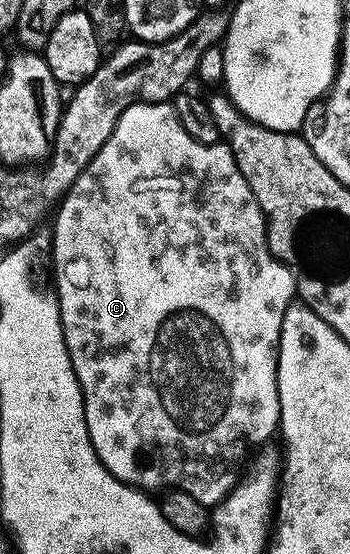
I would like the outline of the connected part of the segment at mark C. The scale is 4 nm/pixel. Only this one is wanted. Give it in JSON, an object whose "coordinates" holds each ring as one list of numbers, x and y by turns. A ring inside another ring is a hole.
{"coordinates":[[171,102,135,103,118,117,114,133,110,133,106,145,98,149,90,165,86,165,67,195,61,198,55,215,56,228,52,231,52,267,56,270,54,294,60,305,60,324,72,368,82,389,86,429,102,465,123,483,148,493,175,489,190,493,190,497,205,505,219,503,237,486,235,471,243,465,248,450,255,443,264,443,272,434,277,434,280,402,276,370,280,330,282,317,286,317,286,309,296,295,296,282,290,269,270,253,264,214,250,185,246,185,246,177,242,177,242,169,238,169,234,161,234,153,227,145,194,141,194,137,182,129,182,121,178,121,178,113]]}

